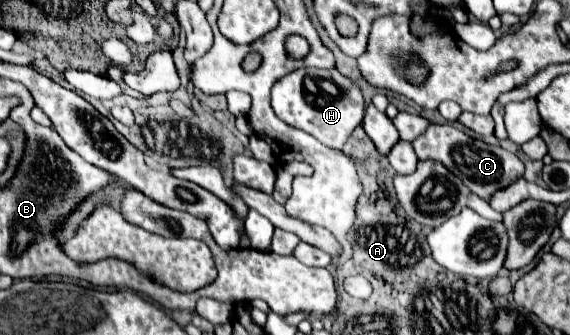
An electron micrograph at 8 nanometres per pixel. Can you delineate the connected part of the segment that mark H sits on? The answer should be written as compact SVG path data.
M299 68L287 74L273 86L271 106L281 120L313 134L333 148L343 148L347 138L361 124L365 112L361 88L351 78L343 76L337 68Z

